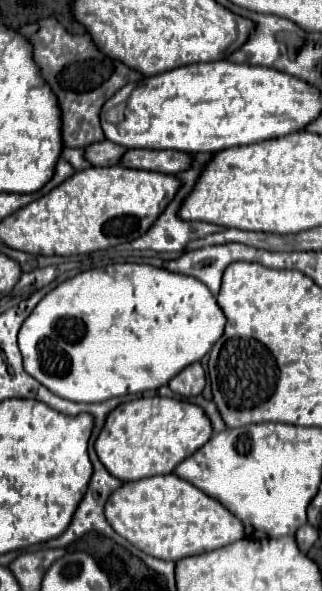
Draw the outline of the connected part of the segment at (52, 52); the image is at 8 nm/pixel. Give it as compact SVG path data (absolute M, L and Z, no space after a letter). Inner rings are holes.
M56 18L38 20L38 32L28 36L32 44L32 58L40 68L40 76L50 86L54 96L58 98L60 118L62 118L62 146L64 148L84 148L88 142L104 140L100 128L100 108L102 104L122 86L132 80L144 78L140 72L124 66L118 60L112 60L100 50L96 50L94 42L88 34L70 34L62 28Z

